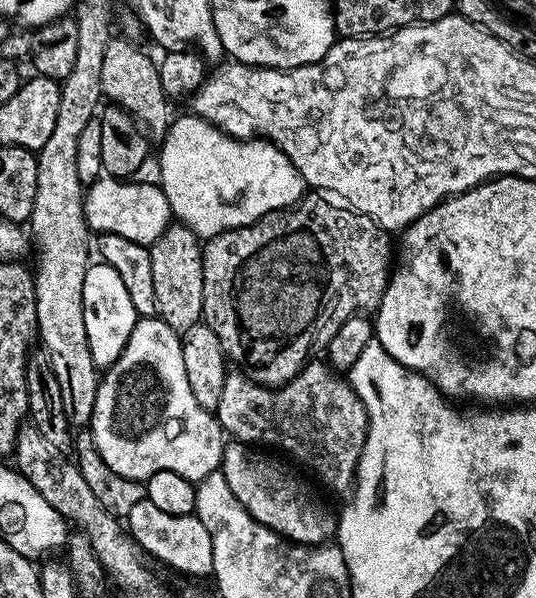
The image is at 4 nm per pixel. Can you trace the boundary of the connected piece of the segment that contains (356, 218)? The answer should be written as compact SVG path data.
M320 194L305 195L299 203L291 208L280 208L276 212L271 212L262 218L258 218L253 224L247 224L234 230L226 230L222 234L212 237L211 240L203 245L203 323L208 324L210 330L214 330L214 334L218 334L218 342L222 342L222 350L225 357L231 363L233 360L236 363L233 365L239 371L251 378L256 384L264 384L268 388L279 388L280 385L295 378L302 371L304 365L313 359L312 348L327 349L330 338L334 338L334 334L338 334L338 326L342 326L342 322L346 322L346 318L357 314L372 314L379 308L382 298L386 294L390 265L394 260L394 244L393 241L391 244L388 240L391 240L389 233L377 226L369 216L364 216L360 212L353 212L351 208L341 206L339 203L333 202Z

